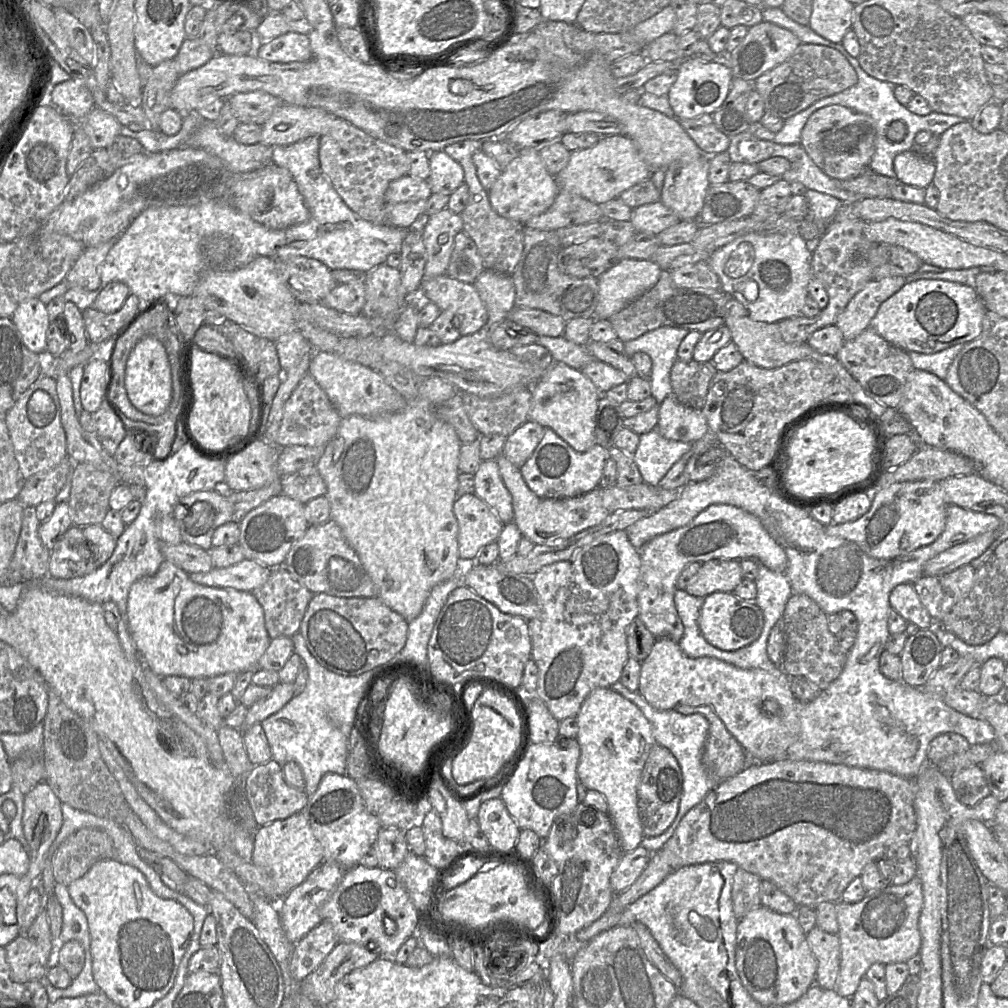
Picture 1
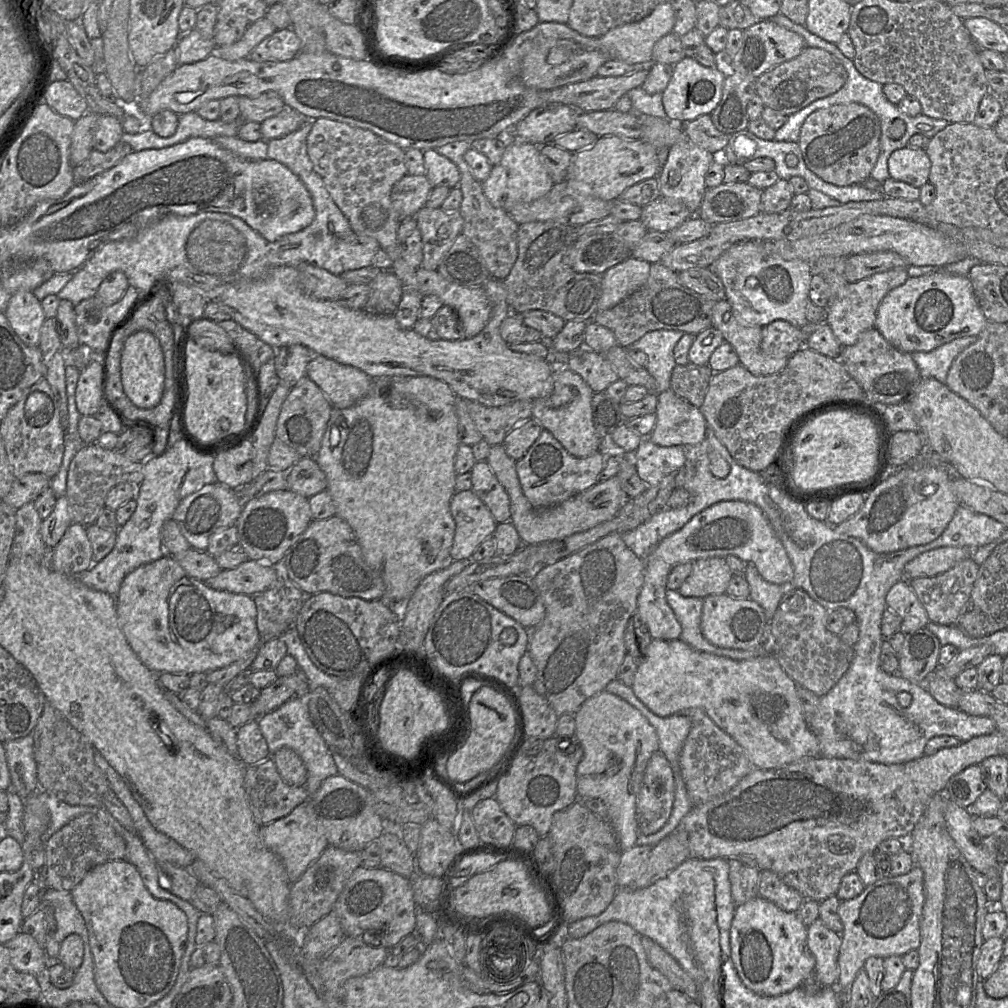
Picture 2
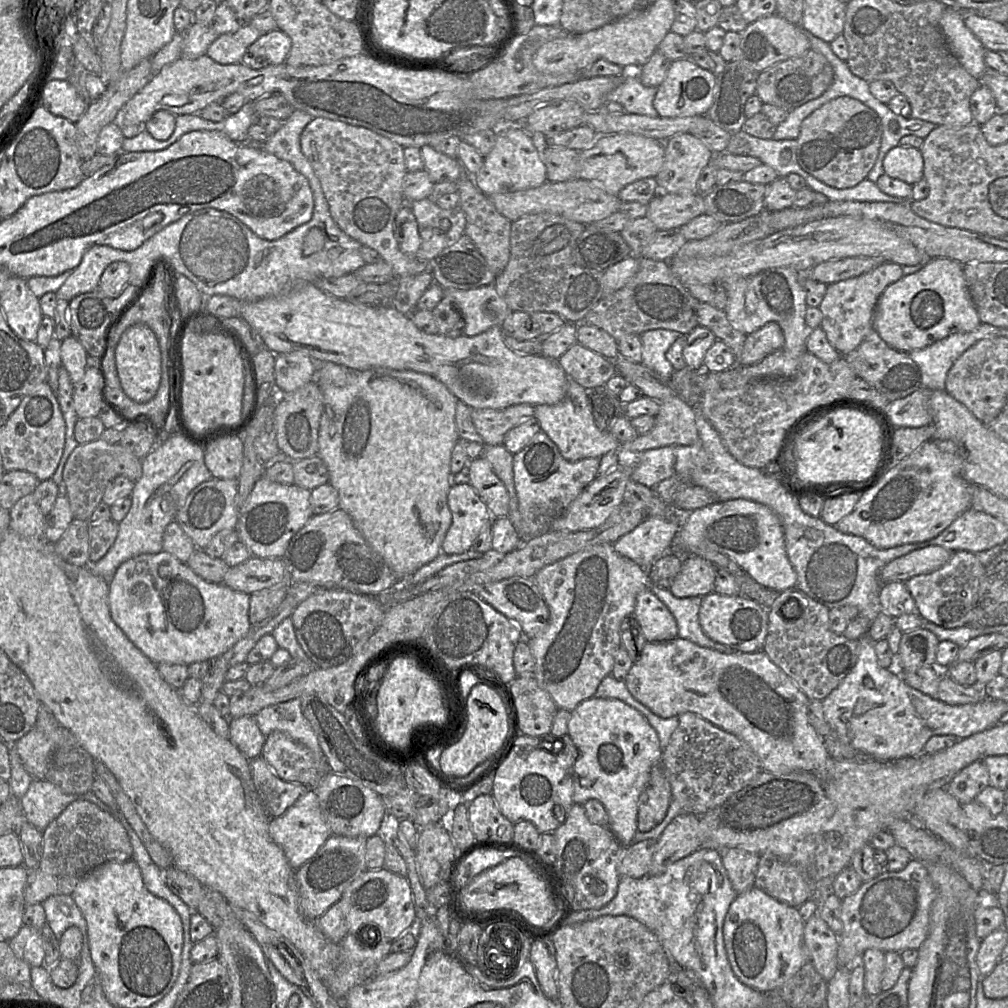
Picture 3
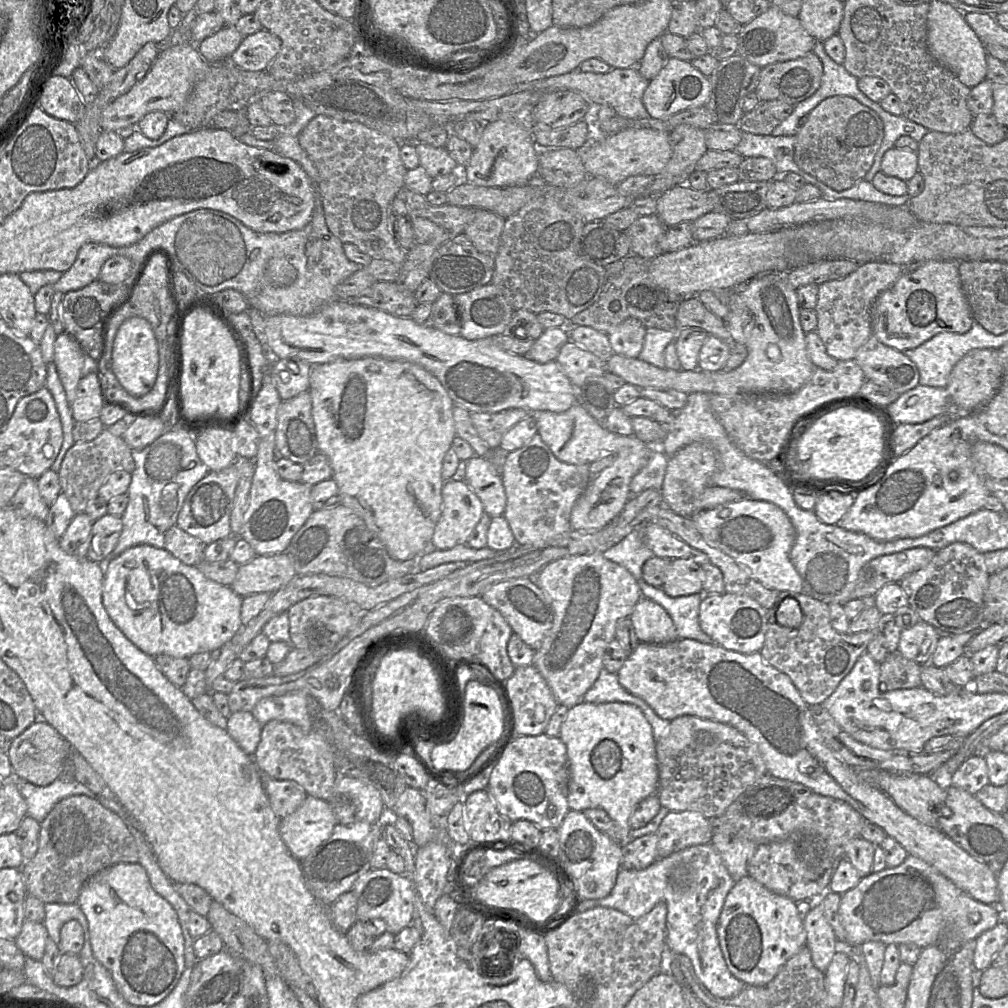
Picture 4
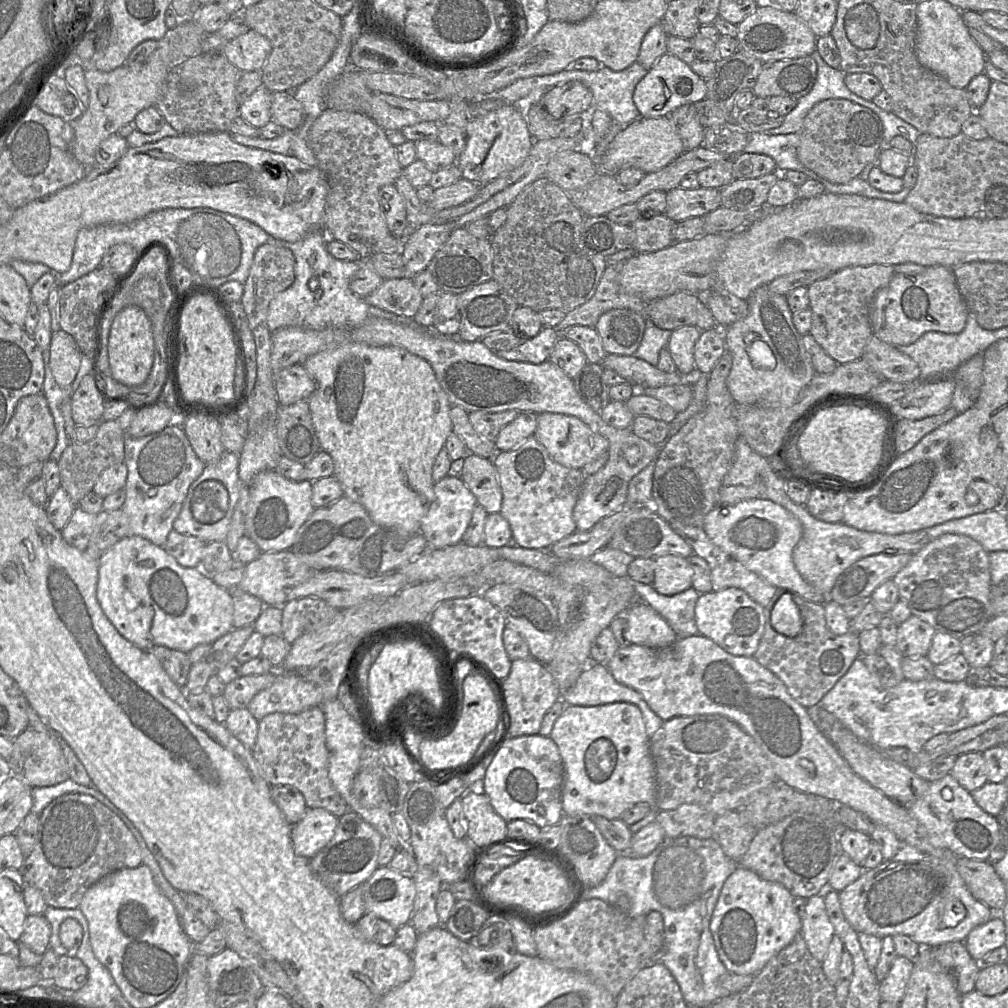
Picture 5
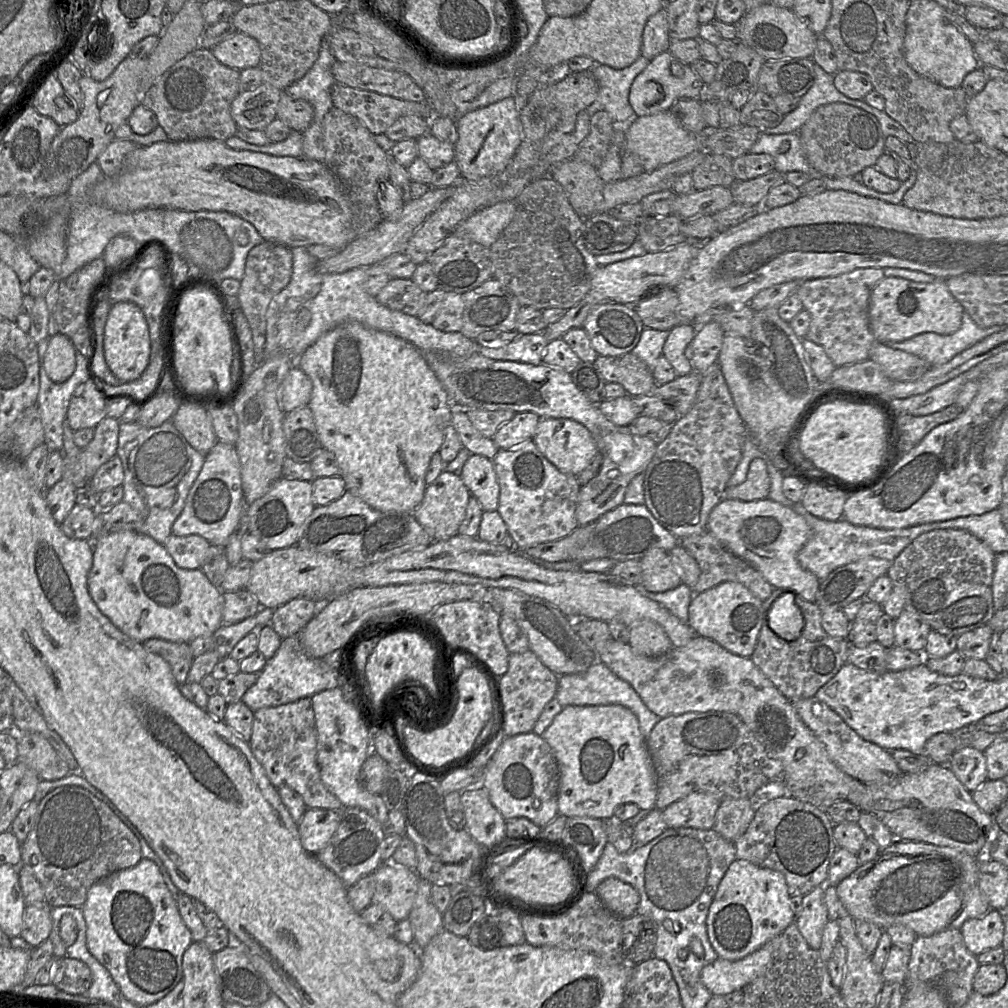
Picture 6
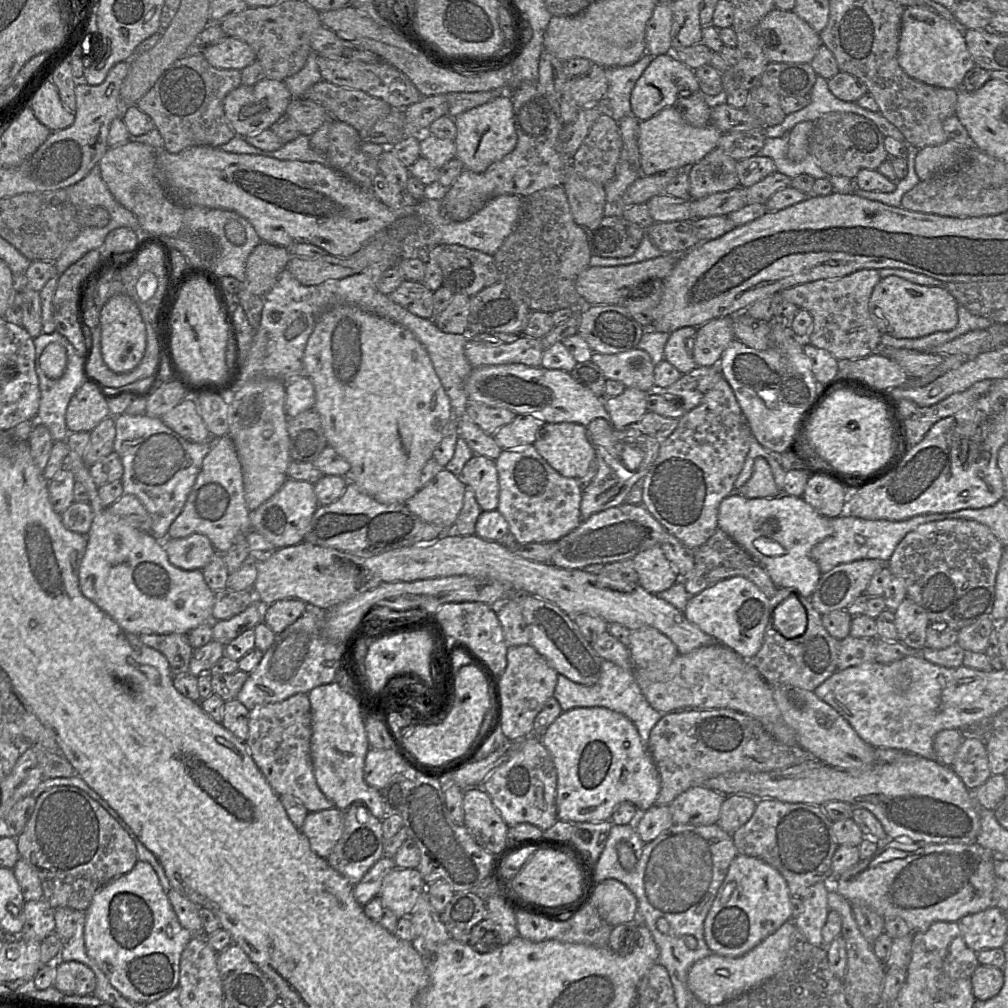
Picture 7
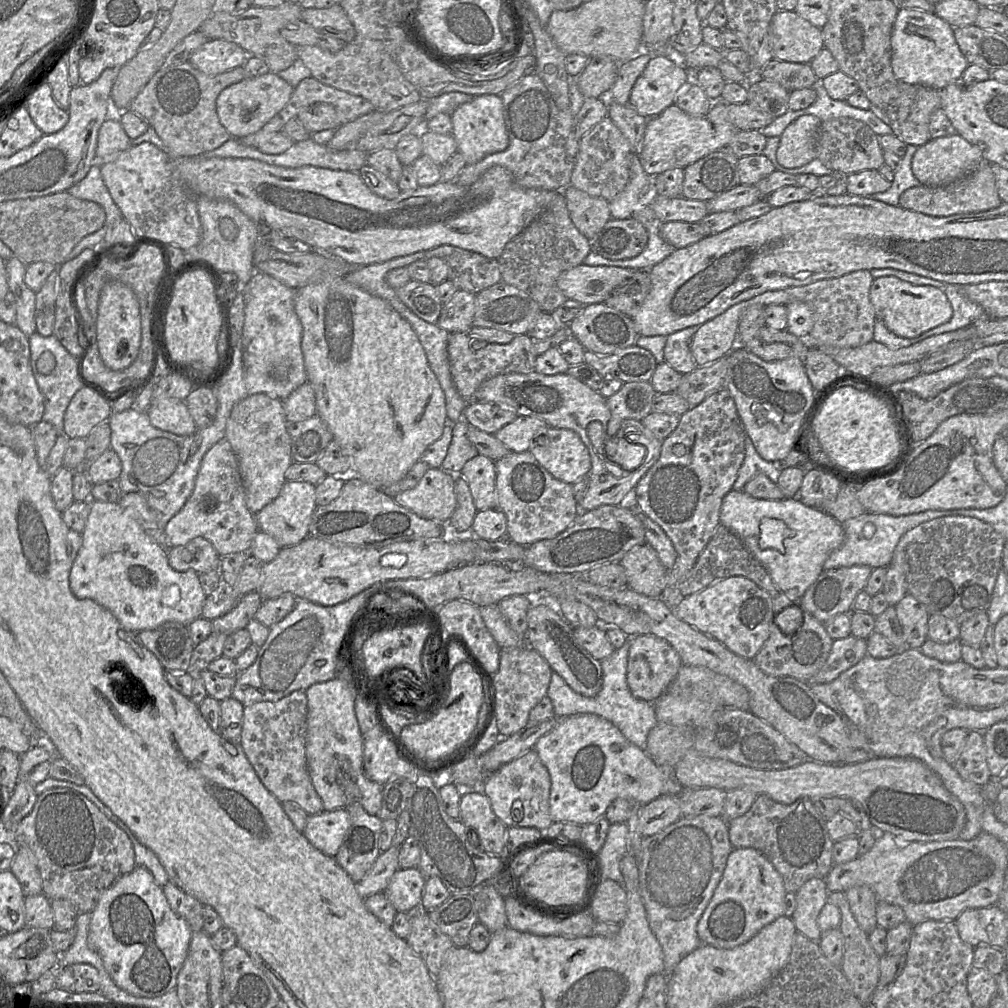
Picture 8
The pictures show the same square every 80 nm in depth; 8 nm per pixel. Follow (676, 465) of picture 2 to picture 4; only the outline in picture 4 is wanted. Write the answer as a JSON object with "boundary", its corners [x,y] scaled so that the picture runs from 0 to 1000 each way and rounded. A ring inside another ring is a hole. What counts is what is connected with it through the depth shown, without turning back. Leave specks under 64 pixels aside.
{"boundary":[[[648,444],[644,458],[626,476],[625,488],[633,491],[642,485],[655,486],[664,453],[655,444]]]}

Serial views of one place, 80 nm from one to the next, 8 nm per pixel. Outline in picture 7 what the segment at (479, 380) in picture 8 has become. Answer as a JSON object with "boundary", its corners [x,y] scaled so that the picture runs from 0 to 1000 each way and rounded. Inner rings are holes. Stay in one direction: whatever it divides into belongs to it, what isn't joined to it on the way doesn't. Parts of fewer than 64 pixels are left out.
{"boundary":[[[517,331],[507,340],[472,340],[464,335],[461,353],[468,365],[486,362],[517,360],[527,364],[537,363],[539,342],[536,335]]]}

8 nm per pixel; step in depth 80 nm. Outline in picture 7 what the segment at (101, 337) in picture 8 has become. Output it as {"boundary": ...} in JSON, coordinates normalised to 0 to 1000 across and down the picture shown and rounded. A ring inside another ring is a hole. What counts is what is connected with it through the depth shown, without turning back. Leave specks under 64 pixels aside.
{"boundary":[[[124,292],[112,293],[99,312],[100,352],[108,366],[115,370],[127,370],[140,359],[146,340],[144,320],[134,299]]]}

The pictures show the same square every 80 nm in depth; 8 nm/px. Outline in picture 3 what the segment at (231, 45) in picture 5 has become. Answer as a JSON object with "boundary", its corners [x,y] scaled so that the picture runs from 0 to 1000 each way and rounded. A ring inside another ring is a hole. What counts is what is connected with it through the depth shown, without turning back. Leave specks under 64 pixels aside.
{"boundary":[[[277,29],[260,34],[242,53],[239,63],[250,68],[260,68],[283,62],[289,39]]]}

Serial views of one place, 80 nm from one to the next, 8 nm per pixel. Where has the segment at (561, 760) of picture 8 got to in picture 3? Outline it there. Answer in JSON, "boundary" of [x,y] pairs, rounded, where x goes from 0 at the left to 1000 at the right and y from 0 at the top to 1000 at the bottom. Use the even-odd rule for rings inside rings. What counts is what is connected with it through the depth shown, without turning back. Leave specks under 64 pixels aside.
{"boundary":[[[586,691],[566,705],[563,728],[573,744],[568,759],[568,797],[578,799],[584,793],[595,795],[604,811],[604,822],[620,842],[633,824],[634,791],[644,775],[647,762],[656,758],[656,741],[651,725],[636,707],[617,695]]]}

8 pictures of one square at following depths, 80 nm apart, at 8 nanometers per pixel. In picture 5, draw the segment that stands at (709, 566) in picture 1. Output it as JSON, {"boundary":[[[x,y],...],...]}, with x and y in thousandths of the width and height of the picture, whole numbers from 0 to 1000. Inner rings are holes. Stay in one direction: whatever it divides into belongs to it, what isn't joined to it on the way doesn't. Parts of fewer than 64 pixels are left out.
{"boundary":[[[659,551],[649,555],[647,582],[659,591],[668,591],[687,582],[688,564],[681,554]]]}

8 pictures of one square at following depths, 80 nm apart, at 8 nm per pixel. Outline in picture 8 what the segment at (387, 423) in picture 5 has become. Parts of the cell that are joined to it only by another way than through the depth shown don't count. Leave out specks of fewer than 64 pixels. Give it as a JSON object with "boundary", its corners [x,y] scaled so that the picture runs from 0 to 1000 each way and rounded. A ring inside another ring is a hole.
{"boundary":[[[342,276],[313,280],[294,287],[292,305],[301,324],[299,346],[305,376],[313,389],[314,411],[324,421],[331,438],[348,454],[350,459],[349,469],[374,485],[382,485],[388,482],[398,476],[407,464],[417,456],[423,444],[438,434],[439,426],[443,422],[444,414],[440,387],[426,363],[422,347],[413,329],[408,321],[384,299],[344,280]]]}

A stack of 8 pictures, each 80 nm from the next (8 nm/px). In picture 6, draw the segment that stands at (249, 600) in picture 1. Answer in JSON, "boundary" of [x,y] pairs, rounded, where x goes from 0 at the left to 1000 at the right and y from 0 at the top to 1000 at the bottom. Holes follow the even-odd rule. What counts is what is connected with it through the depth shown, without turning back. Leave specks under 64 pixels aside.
{"boundary":[[[133,526],[97,532],[91,539],[88,588],[97,604],[130,634],[139,638],[150,633],[188,638],[197,631],[211,630],[221,619],[221,586],[210,579],[199,564],[177,563],[162,540]]]}

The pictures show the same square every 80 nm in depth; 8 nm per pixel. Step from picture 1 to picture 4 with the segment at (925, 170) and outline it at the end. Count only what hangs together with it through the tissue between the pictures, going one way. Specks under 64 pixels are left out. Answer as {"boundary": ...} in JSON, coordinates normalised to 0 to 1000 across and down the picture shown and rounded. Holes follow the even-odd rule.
{"boundary":[[[883,147],[875,157],[874,170],[880,175],[902,180],[911,171],[910,151],[902,147]]]}

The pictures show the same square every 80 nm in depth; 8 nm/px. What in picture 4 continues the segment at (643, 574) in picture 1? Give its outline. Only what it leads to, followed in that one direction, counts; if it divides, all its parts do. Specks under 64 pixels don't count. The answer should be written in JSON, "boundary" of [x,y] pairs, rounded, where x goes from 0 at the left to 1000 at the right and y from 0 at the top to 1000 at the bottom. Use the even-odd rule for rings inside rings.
{"boundary":[[[738,493],[694,507],[687,516],[704,542],[727,554],[760,583],[796,588],[796,574],[784,556],[790,526],[780,509],[769,500]],[[637,592],[630,600],[625,614],[635,638],[662,639],[674,634],[665,610],[645,594]]]}

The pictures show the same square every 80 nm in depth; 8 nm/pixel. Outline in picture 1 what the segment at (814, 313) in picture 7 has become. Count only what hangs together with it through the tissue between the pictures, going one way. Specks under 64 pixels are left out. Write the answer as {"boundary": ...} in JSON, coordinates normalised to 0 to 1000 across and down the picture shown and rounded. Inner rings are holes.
{"boundary":[[[887,274],[862,279],[829,316],[838,338],[846,337],[862,325],[873,303],[899,282],[899,275]]]}

